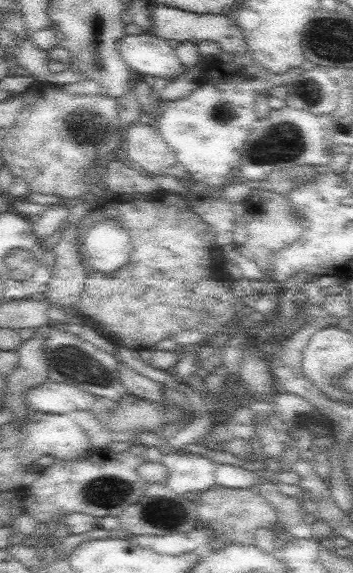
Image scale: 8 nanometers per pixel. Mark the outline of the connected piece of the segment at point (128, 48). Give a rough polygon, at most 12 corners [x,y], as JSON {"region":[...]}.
{"region":[[125,35],[119,55],[129,67],[161,78],[186,72],[164,38]]}

